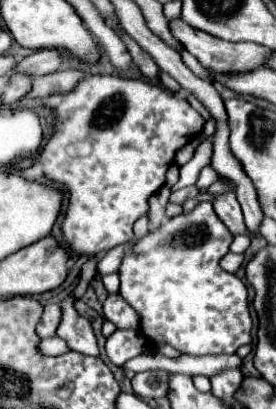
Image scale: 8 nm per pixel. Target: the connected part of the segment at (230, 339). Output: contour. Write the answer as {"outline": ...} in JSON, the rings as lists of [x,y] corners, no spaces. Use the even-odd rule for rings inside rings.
{"outline":[[[201,201],[191,213],[187,215],[177,215],[169,221],[165,221],[157,231],[151,231],[147,237],[143,237],[135,247],[133,251],[123,259],[123,265],[119,269],[119,275],[121,275],[121,289],[119,293],[123,295],[123,299],[141,315],[141,331],[143,335],[153,341],[153,343],[169,343],[173,345],[179,353],[187,353],[187,355],[231,355],[237,351],[237,347],[245,345],[245,343],[251,343],[251,313],[249,313],[249,307],[247,307],[247,287],[243,285],[241,279],[237,279],[233,273],[227,273],[219,267],[219,261],[221,257],[229,251],[229,245],[233,241],[233,233],[229,233],[229,229],[225,229],[225,223],[217,217],[217,213],[213,211],[213,205],[209,201]]]}

